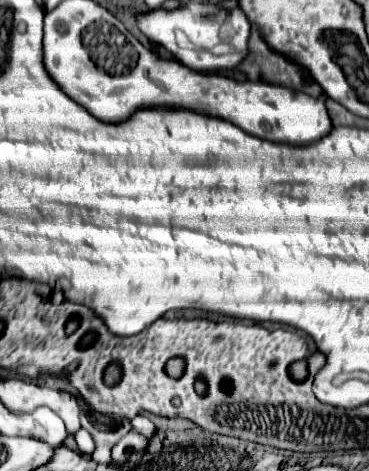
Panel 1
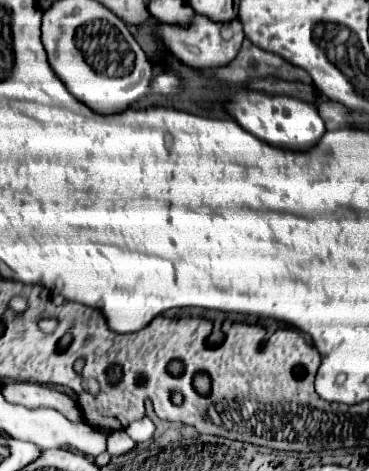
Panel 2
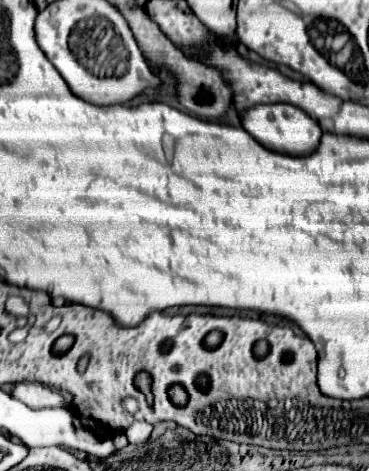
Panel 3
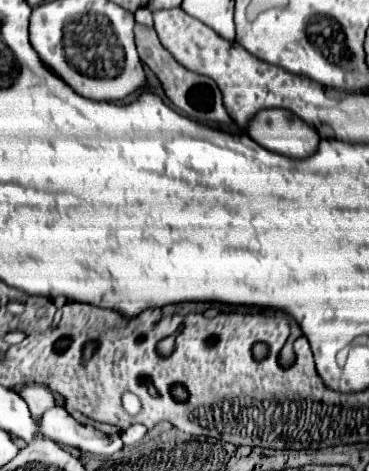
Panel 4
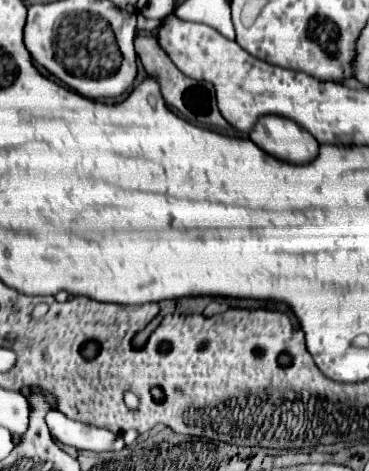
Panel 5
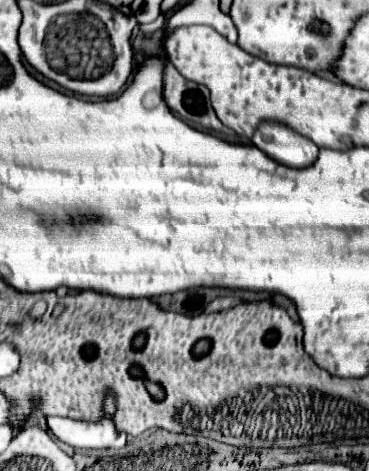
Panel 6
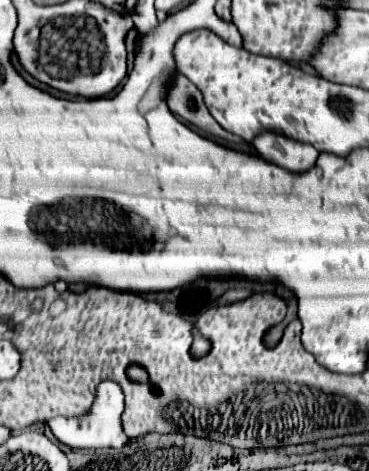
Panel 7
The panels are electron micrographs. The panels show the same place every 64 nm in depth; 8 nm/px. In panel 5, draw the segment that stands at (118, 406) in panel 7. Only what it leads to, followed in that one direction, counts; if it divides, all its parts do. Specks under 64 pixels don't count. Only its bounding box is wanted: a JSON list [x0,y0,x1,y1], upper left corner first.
[46,410,124,452]

